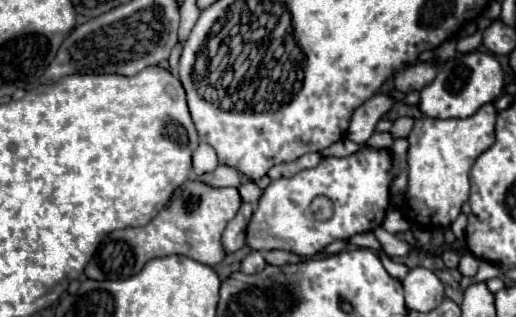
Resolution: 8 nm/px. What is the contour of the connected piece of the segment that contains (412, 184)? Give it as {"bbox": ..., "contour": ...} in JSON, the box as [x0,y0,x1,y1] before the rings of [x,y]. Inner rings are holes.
{"bbox":[405,103,497,229],"contour":[[[493,103],[483,105],[475,115],[465,117],[465,119],[431,119],[431,117],[415,119],[413,131],[407,137],[409,141],[409,153],[407,153],[409,187],[407,187],[405,203],[417,223],[421,223],[427,229],[437,229],[437,227],[449,227],[459,217],[463,203],[469,197],[469,171],[475,159],[493,145],[495,119],[497,119],[497,109]]]}

